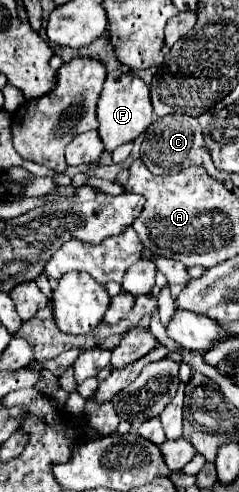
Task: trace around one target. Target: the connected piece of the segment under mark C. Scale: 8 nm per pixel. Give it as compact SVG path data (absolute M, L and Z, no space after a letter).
M169 114L163 118L155 118L151 126L143 134L143 144L141 144L141 162L159 176L165 174L175 174L183 168L189 166L205 166L209 174L215 174L215 166L211 162L209 150L205 148L203 134L199 130L199 124L191 116L179 116L179 114Z

